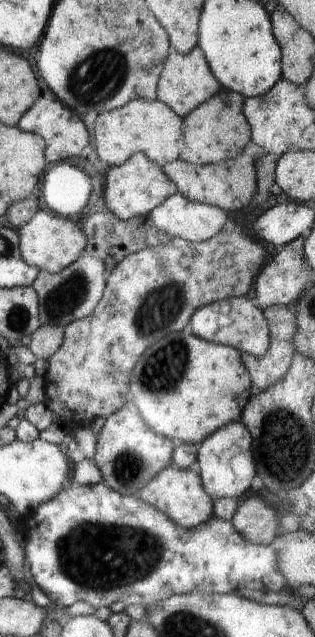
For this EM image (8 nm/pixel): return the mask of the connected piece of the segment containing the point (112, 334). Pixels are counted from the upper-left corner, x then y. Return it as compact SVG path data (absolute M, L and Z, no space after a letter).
M241 220L235 221L236 226L233 232L229 234L223 234L219 232L216 236L201 243L191 243L184 239L167 234L166 241L153 247L144 247L140 249L136 254L132 253L127 256L123 261L120 261L113 270L107 272L106 276L106 288L104 289L102 300L99 300L95 311L85 319L73 322L64 329L64 340L61 347L48 359L49 369L42 376L44 392L45 406L55 416L54 421L65 424L67 429L74 429L76 426L90 426L96 419L107 419L113 412L119 411L130 400L129 393L129 376L133 366L137 363L137 358L153 343L155 338L161 338L173 330L181 330L187 322L190 321L191 316L203 306L214 304L215 302L229 299L232 297L246 297L247 292L254 284L255 276L261 273L264 261L266 259L267 250L262 240L261 243L255 243L249 237L249 232L243 228L243 222Z

